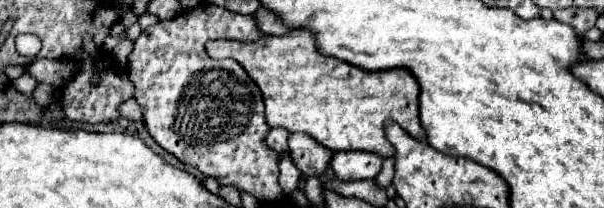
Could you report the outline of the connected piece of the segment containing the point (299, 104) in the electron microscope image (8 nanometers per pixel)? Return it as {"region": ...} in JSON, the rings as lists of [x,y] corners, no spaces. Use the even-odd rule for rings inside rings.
{"region":[[[305,28],[285,36],[265,36],[259,42],[213,40],[207,44],[207,52],[211,58],[233,58],[247,70],[261,88],[271,128],[283,126],[289,132],[303,132],[333,152],[361,150],[381,158],[395,154],[385,136],[387,122],[397,122],[413,138],[427,140],[419,122],[419,84],[407,68],[369,72],[325,56],[317,50],[315,34]]]}

